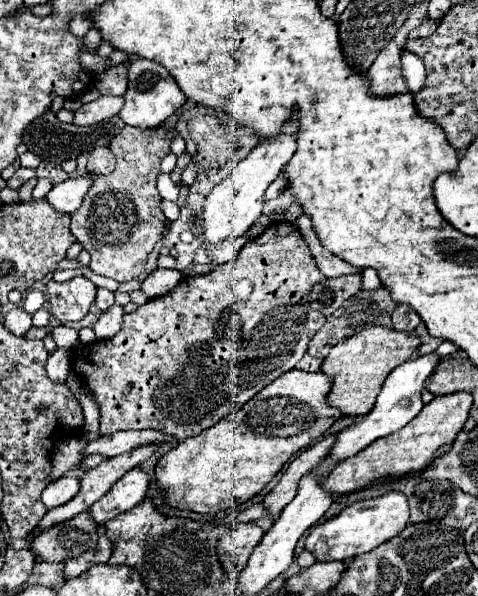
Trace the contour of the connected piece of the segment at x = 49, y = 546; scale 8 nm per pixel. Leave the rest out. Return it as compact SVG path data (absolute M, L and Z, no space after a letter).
M84 512L50 530L38 532L30 540L30 552L44 562L66 562L72 556L80 556L82 552L96 548L96 542L98 526L92 522L88 512Z

